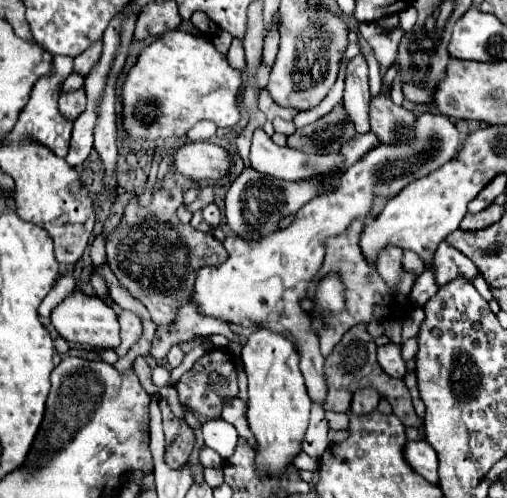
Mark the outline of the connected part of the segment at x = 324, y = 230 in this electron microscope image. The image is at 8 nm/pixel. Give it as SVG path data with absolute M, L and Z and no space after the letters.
M439 113L419 115L413 125L413 137L409 137L407 141L379 143L377 147L373 147L369 153L365 153L355 165L351 165L343 173L343 177L333 187L333 191L317 195L307 205L303 205L301 211L297 211L295 221L289 227L279 229L273 235L261 237L261 241L257 241L253 245L247 245L243 239L239 239L235 235L227 237L225 249L229 253L229 259L221 267L201 267L197 271L195 297L193 297L195 305L205 315L213 315L213 317L225 319L229 323L237 323L243 327L269 327L269 329L283 331L285 335L289 335L289 339L293 339L297 343L297 349L301 355L301 373L305 377L309 397L313 403L323 405L327 399L327 383L325 383L325 373L323 373L325 359L319 353L319 339L313 333L309 333L309 315L299 307L299 299L307 295L307 287L311 285L313 277L317 275L317 271L323 265L325 241L329 237L337 237L337 235L345 233L353 221L369 219L375 199L385 199L385 201L393 199L409 183L423 179L425 175L431 175L433 171L437 171L439 167L449 163L459 153L459 149L461 149L461 139L455 137L455 125L451 123L451 119L447 115L439 115Z

